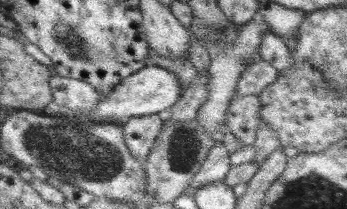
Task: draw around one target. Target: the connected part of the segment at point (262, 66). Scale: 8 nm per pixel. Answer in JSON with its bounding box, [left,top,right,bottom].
[235,57,278,96]

